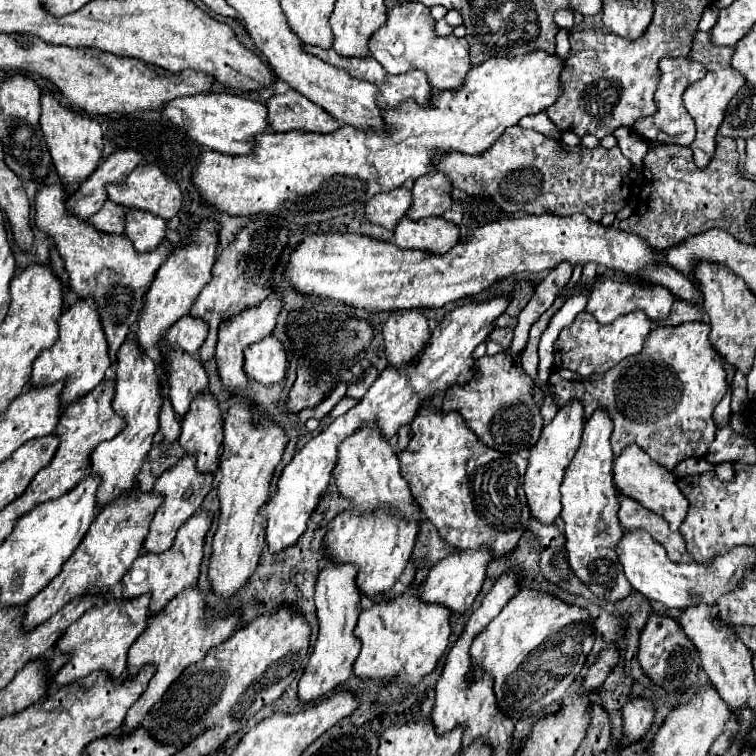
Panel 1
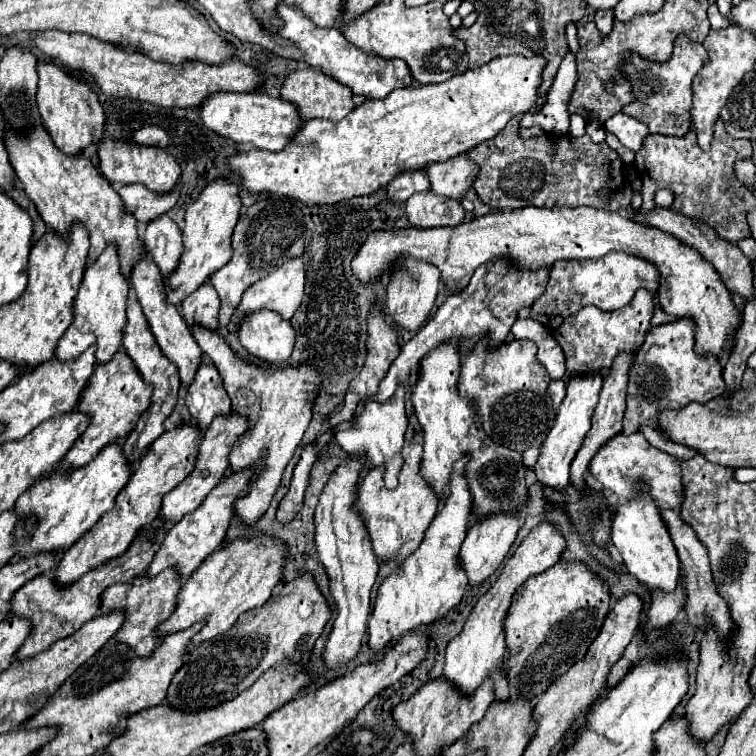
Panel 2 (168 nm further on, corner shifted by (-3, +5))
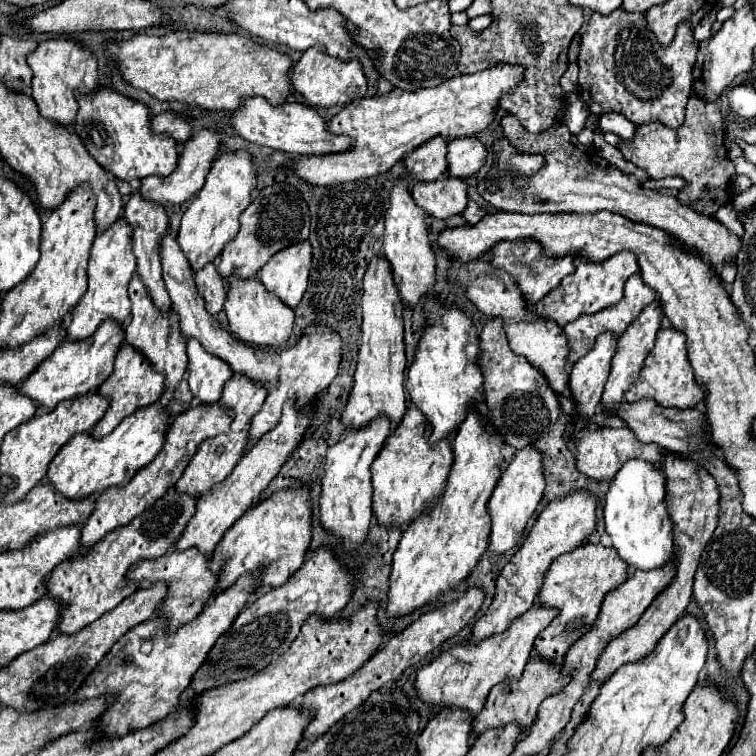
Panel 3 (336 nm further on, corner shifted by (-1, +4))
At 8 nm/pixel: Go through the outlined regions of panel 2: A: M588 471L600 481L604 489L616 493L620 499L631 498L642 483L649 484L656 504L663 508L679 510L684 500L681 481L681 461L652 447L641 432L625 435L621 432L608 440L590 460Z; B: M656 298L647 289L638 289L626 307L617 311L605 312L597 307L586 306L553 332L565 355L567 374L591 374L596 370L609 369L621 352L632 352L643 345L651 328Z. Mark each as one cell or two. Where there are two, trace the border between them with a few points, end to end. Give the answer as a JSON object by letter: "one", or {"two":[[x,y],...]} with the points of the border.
{"A":"one","B":"one"}

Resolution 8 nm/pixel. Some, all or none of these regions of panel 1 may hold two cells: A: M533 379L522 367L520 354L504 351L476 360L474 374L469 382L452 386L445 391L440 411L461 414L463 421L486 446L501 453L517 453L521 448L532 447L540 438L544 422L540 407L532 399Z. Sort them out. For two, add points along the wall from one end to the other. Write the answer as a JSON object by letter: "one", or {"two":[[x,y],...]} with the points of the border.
{"A":"one"}

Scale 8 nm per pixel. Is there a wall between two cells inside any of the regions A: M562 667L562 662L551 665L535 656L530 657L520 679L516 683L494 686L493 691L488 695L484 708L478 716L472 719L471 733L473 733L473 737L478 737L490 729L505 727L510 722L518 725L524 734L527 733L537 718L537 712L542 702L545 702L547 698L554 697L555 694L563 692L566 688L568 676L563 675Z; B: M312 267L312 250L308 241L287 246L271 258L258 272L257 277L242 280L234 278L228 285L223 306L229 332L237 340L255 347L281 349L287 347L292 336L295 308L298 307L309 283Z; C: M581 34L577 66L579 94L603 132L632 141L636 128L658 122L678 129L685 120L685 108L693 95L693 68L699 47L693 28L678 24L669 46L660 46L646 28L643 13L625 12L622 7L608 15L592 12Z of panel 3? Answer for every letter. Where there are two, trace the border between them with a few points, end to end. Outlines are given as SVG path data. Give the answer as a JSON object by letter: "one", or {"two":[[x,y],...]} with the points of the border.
{"A":"one","B":{"two":[[257,277],[268,292],[271,292],[294,309]]},"C":{"two":[[595,118],[600,113],[610,110],[617,111],[625,115],[637,126]]}}

